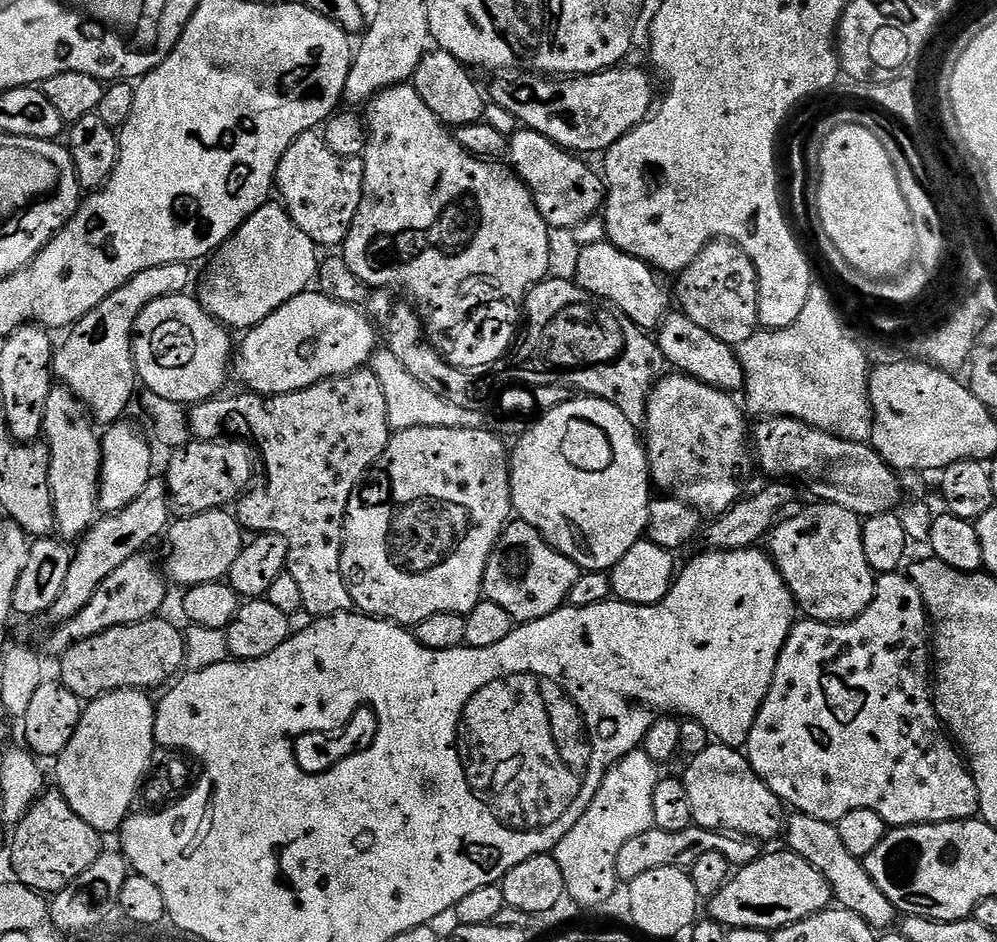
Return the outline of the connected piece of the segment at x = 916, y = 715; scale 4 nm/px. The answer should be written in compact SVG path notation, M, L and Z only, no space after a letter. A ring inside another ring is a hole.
M903 571L885 572L876 577L876 593L872 604L856 620L842 624L824 624L820 620L801 619L790 630L780 651L778 666L766 698L756 715L754 726L748 735L746 755L750 766L774 790L774 794L789 809L805 812L814 818L822 818L835 824L846 818L850 810L874 810L892 828L905 828L907 824L941 824L951 820L971 820L979 813L978 786L968 768L965 757L950 739L949 733L936 715L934 692L930 687L930 621L924 599L914 586L911 575Z

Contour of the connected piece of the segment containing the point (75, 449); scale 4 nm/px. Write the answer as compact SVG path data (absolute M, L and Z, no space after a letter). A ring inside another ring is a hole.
M56 386L50 398L46 398L42 436L50 450L50 494L54 498L56 532L65 541L79 541L98 519L96 499L100 493L102 454L97 425L73 392L63 386Z

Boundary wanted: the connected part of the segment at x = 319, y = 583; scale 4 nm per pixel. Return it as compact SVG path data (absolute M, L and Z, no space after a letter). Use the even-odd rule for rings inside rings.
M365 366L356 372L323 380L314 386L290 394L228 395L203 400L187 415L189 430L197 441L240 441L258 453L258 475L238 501L238 509L240 508L238 519L241 525L252 534L269 532L286 538L288 547L286 571L298 581L305 612L309 612L313 618L319 618L353 611L350 590L346 590L346 582L342 578L344 519L350 494L354 494L361 480L378 462L390 439L386 398L382 394L382 385L379 384L378 378L372 373L371 367Z

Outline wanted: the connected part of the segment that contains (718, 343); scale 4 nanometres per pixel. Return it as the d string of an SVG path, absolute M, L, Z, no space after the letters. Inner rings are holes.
M672 310L664 317L658 329L660 352L664 356L665 365L672 364L677 373L694 378L711 388L721 388L724 392L739 393L744 386L744 371L740 365L740 357L733 345L714 338L714 334L702 330L698 322L690 322L690 318L682 311Z

